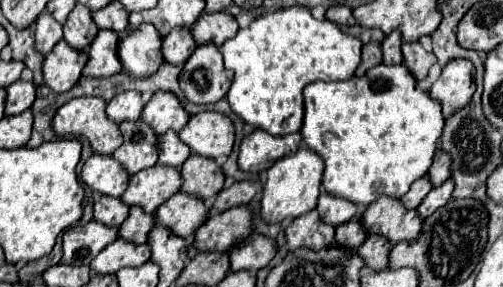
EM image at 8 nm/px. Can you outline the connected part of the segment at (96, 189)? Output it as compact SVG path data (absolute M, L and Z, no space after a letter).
M91 155L81 169L81 181L95 195L121 197L127 189L129 175L111 155Z

